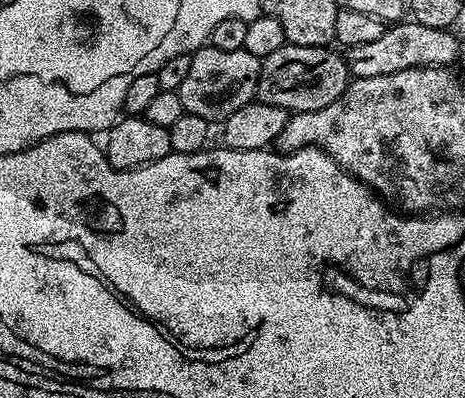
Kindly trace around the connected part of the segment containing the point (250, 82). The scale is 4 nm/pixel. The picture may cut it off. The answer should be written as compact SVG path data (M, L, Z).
M210 46L198 48L190 57L189 75L185 77L185 82L181 82L178 91L184 112L197 114L197 118L205 118L208 122L222 122L229 118L229 114L233 114L233 110L241 110L241 106L252 103L256 99L260 57L249 54L243 48L217 50Z

